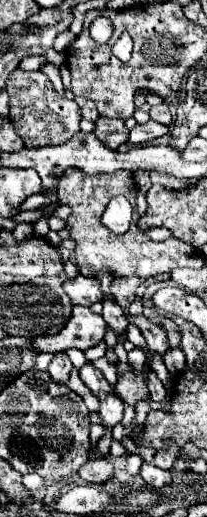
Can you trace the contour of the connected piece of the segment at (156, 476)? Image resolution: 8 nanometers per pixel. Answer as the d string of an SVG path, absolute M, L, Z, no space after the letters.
M143 462L141 464L141 470L139 470L141 478L145 480L145 484L149 484L151 488L163 488L171 482L171 474L167 470L161 470L159 466L155 464L149 464L149 462Z

